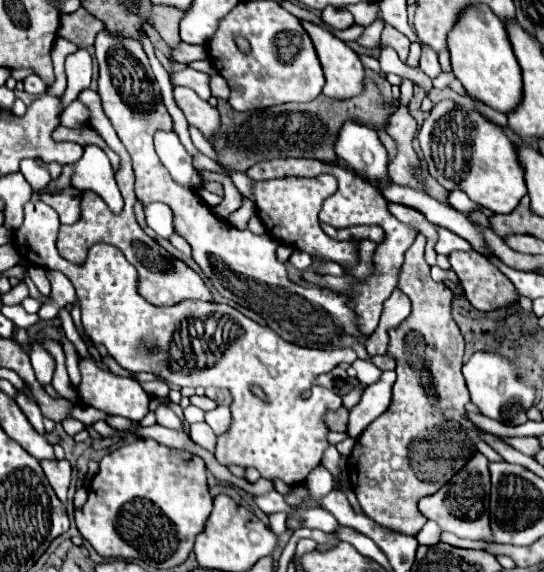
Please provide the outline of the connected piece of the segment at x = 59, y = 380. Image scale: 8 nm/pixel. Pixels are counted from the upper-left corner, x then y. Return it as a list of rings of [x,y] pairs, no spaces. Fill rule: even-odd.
[[[48,341],[48,343],[42,343],[56,359],[56,371],[54,371],[54,379],[52,379],[52,387],[68,401],[72,403],[78,403],[78,397],[74,395],[74,385],[70,383],[68,379],[68,371],[66,371],[66,355],[62,351],[62,347],[58,347],[56,343]]]

